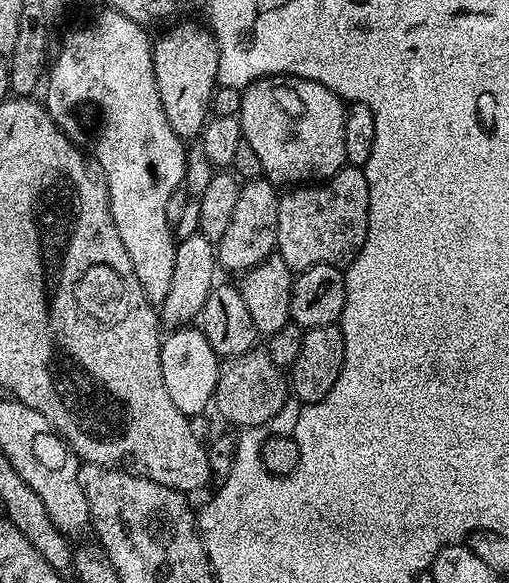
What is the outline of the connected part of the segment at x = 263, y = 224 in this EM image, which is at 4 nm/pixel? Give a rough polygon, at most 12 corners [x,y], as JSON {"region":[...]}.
{"region":[[265,177],[241,183],[219,267],[245,272],[275,253],[278,200]]}

